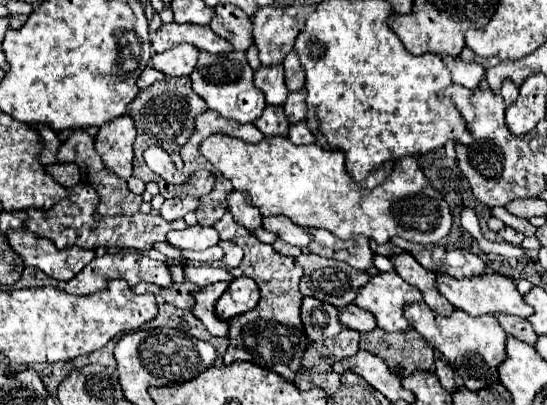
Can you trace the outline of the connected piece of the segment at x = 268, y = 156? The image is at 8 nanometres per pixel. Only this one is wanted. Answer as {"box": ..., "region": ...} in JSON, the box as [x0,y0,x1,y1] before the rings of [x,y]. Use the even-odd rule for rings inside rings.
{"box":[199,134,453,244],"region":[[[213,134],[201,142],[199,152],[231,180],[235,190],[247,192],[263,216],[283,214],[303,228],[325,228],[343,240],[363,234],[379,244],[389,242],[391,236],[419,244],[439,244],[453,226],[447,202],[425,194],[429,180],[413,156],[399,160],[381,186],[367,190],[349,178],[343,152],[323,150],[317,144],[295,146],[281,136],[265,136],[263,142],[249,144],[225,134]]]}

